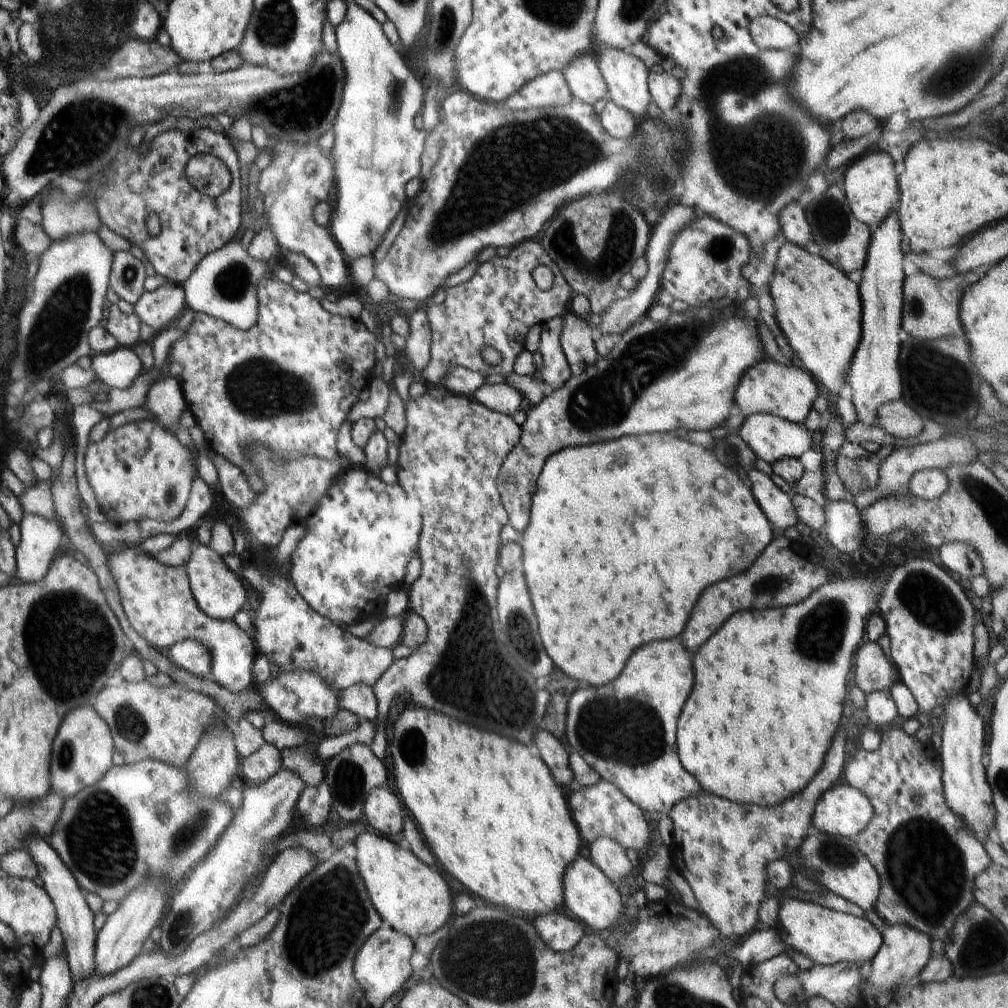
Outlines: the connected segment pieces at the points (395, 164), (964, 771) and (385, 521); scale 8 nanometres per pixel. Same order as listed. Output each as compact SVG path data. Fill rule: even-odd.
M354 2L347 3L345 18L335 28L337 56L344 64L346 82L333 122L336 140L331 152L336 190L329 232L348 260L354 260L372 257L390 224L398 216L402 202L406 200L406 184L420 174L420 156L429 132L416 128L414 124L414 117L423 110L425 84L420 82L420 78L416 80L416 76L408 70L402 58L404 54L396 51L384 35L383 24Z
M954 696L944 704L944 719L945 722L942 728L942 753L940 753L942 767L942 784L944 798L948 808L966 822L966 826L970 828L970 832L981 843L987 841L988 834L996 826L996 808L993 804L993 792L988 786L985 768L982 765L982 756L984 756L984 722L978 716L975 706L972 706L967 699L968 696Z
M351 469L349 472L340 473L339 476L332 482L332 486L318 502L318 506L309 514L306 514L301 519L300 524L305 528L305 534L299 541L297 547L292 553L291 559L287 562L286 572L292 580L300 596L322 616L329 618L332 622L338 623L345 627L353 622L374 618L380 620L384 614L386 597L393 590L400 588L406 589L406 581L404 579L406 568L411 560L412 553L418 550L420 544L420 531L422 530L422 518L418 507L414 504L413 499L404 492L400 484L387 484L379 476L376 476L372 471L361 469Z

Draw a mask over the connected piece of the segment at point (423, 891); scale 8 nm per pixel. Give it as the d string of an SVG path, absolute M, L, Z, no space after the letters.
M372 832L359 834L350 850L372 904L384 924L415 941L420 936L436 932L448 922L452 914L452 894L450 886L436 868L420 862L411 850L404 850L396 843Z

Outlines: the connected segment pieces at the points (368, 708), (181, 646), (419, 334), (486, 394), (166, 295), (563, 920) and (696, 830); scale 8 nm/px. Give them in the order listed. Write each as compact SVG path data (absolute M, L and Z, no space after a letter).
M355 684L340 694L338 710L350 710L352 714L361 719L365 718L375 722L378 716L378 702L374 696L374 689L364 684Z
M190 639L177 642L169 648L167 657L170 664L194 674L198 682L205 678L213 678L210 674L212 672L212 654L198 640Z
M418 308L409 320L410 336L406 339L408 359L417 370L422 370L430 361L432 332L427 312Z
M484 383L476 389L473 397L486 408L511 417L520 408L520 403L524 400L524 396L514 386L506 383L498 385Z
M168 282L144 293L134 305L134 313L142 324L151 326L157 334L165 327L170 327L184 302L185 294L181 284Z
M553 911L536 919L536 932L544 940L544 944L554 952L572 950L584 934L578 920L566 918L564 914L556 914Z
M840 728L814 782L810 781L784 806L748 808L712 794L702 794L676 802L672 807L669 815L674 823L674 836L668 846L671 866L686 878L698 902L698 911L716 926L718 934L744 936L760 925L758 910L766 898L766 866L783 858L790 863L810 828L816 803L840 776L850 748L846 730Z

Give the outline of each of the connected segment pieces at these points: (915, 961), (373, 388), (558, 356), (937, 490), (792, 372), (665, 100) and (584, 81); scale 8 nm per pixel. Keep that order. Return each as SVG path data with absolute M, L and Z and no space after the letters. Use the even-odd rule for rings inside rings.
M905 924L888 925L881 935L884 942L882 942L879 952L876 952L876 956L872 958L872 962L865 967L862 978L864 984L877 986L881 988L882 993L885 993L908 985L908 982L912 978L916 978L928 964L933 951L930 936Z
M375 376L368 386L370 397L367 402L359 401L356 406L350 410L346 421L356 422L361 418L368 417L371 419L383 418L390 404L390 384L382 380L382 376Z
M562 317L542 321L540 354L542 354L542 379L552 390L558 390L571 377L570 367L560 344Z
M920 470L914 472L908 482L909 492L922 500L934 500L940 498L950 486L950 480L946 472L942 470Z
M766 360L758 362L758 366L748 368L748 374L744 374L744 380L734 394L734 409L741 412L744 418L754 413L762 413L772 414L792 424L804 424L817 396L815 378L801 363L790 362L786 365L775 360Z
M648 71L648 88L650 102L656 104L662 112L662 116L668 114L676 106L678 98L682 94L681 80L665 72Z
M591 52L574 56L568 66L562 68L562 74L570 88L570 94L590 106L608 95L606 82Z

